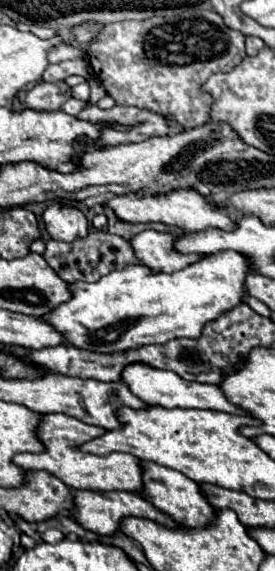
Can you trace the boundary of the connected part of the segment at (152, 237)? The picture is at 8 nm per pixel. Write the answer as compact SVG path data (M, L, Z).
M149 229L129 239L129 245L133 247L133 255L153 273L173 273L201 259L193 255L173 253L173 237L175 235L157 233Z

